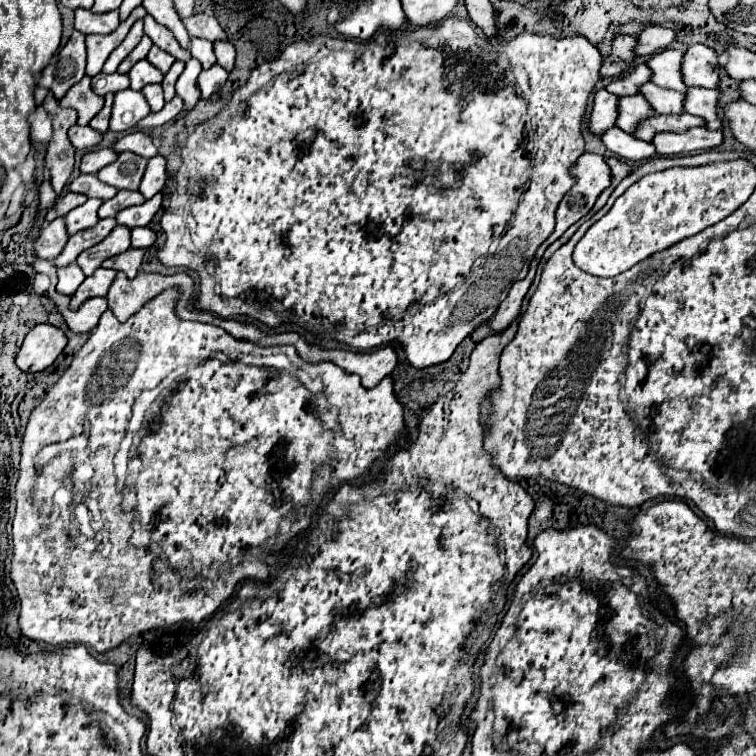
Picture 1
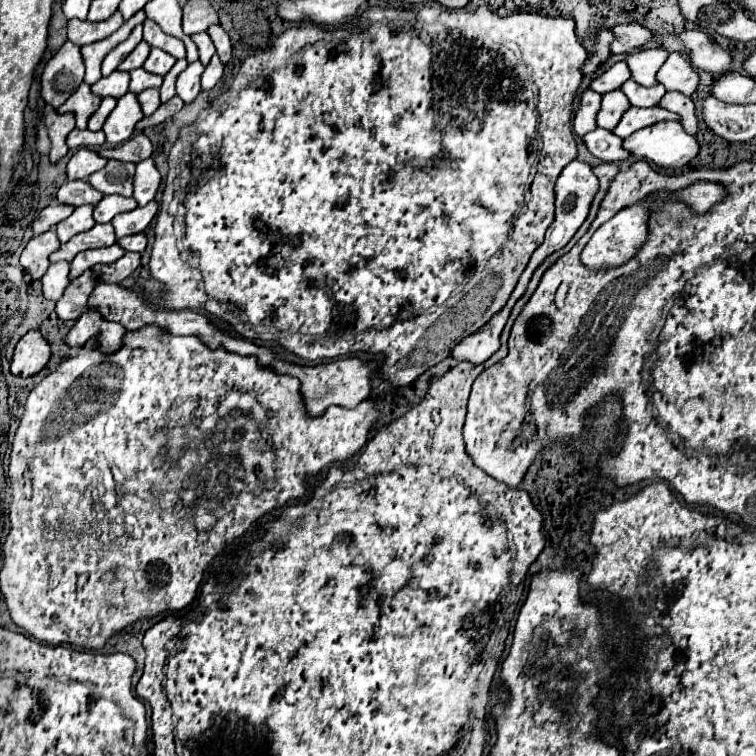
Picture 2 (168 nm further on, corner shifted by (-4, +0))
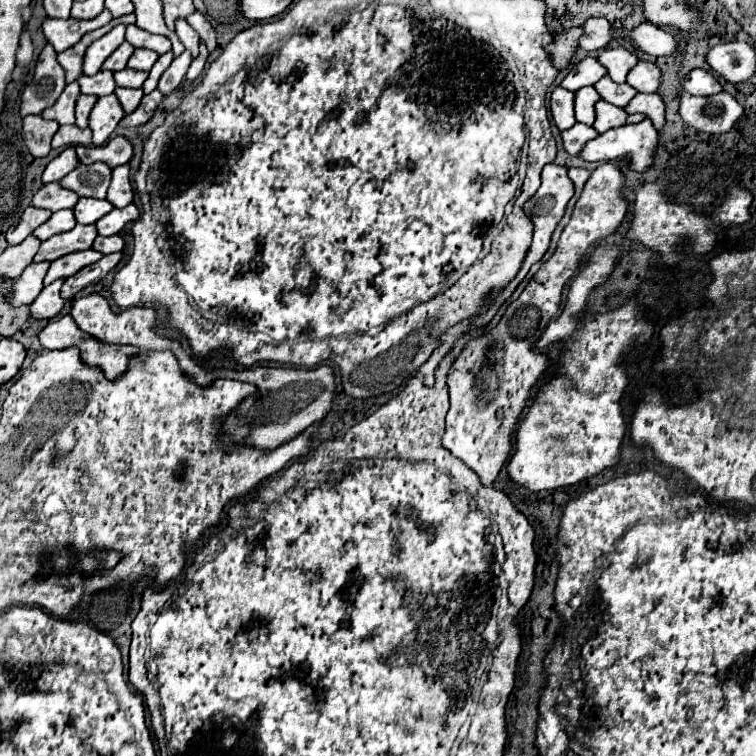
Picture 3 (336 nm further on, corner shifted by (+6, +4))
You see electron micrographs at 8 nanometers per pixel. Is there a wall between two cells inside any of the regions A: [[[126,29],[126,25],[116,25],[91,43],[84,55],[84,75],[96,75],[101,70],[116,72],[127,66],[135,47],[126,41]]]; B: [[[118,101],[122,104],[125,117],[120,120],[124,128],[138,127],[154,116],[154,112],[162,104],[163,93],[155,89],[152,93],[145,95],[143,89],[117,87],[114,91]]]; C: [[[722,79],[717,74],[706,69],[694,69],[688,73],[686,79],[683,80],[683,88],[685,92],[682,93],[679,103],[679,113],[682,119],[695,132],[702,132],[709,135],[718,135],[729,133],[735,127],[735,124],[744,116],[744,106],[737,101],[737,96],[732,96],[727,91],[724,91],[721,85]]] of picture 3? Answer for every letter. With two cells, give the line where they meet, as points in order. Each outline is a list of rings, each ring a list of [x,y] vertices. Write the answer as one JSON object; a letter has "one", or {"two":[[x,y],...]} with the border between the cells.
{"A":{"two":[[125,41],[103,61],[101,69]]},"B":{"two":[[144,94],[137,106],[131,112],[125,114]]},"C":{"two":[[724,91],[708,96],[685,92]]}}

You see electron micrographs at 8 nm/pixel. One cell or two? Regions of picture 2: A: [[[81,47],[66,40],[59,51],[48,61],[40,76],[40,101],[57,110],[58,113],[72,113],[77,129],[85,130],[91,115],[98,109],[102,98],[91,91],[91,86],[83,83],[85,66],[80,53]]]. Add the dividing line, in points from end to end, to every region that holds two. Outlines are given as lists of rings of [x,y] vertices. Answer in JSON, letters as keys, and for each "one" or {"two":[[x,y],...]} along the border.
{"A":{"two":[[82,81],[69,96],[56,109]]}}

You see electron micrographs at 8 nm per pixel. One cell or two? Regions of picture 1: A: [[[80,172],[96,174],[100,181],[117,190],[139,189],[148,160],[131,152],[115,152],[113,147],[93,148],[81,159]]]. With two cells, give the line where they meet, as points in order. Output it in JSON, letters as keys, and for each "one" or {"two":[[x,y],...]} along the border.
{"A":{"two":[[119,154],[112,162],[94,173]]}}

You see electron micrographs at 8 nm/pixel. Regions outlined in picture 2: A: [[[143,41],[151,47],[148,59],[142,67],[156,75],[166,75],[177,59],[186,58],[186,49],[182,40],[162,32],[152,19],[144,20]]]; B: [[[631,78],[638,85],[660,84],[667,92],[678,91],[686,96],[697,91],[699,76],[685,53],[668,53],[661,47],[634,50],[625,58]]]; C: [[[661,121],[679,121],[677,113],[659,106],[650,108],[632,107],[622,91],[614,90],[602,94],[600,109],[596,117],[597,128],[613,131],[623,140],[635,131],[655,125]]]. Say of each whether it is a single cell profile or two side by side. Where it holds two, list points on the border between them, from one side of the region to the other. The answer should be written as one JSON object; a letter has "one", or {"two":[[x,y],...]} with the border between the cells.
{"A":{"two":[[151,48],[157,47],[164,50],[176,59]]},"B":{"two":[[669,53],[657,71],[657,83]]},"C":{"two":[[631,106],[621,115],[613,130]]}}

